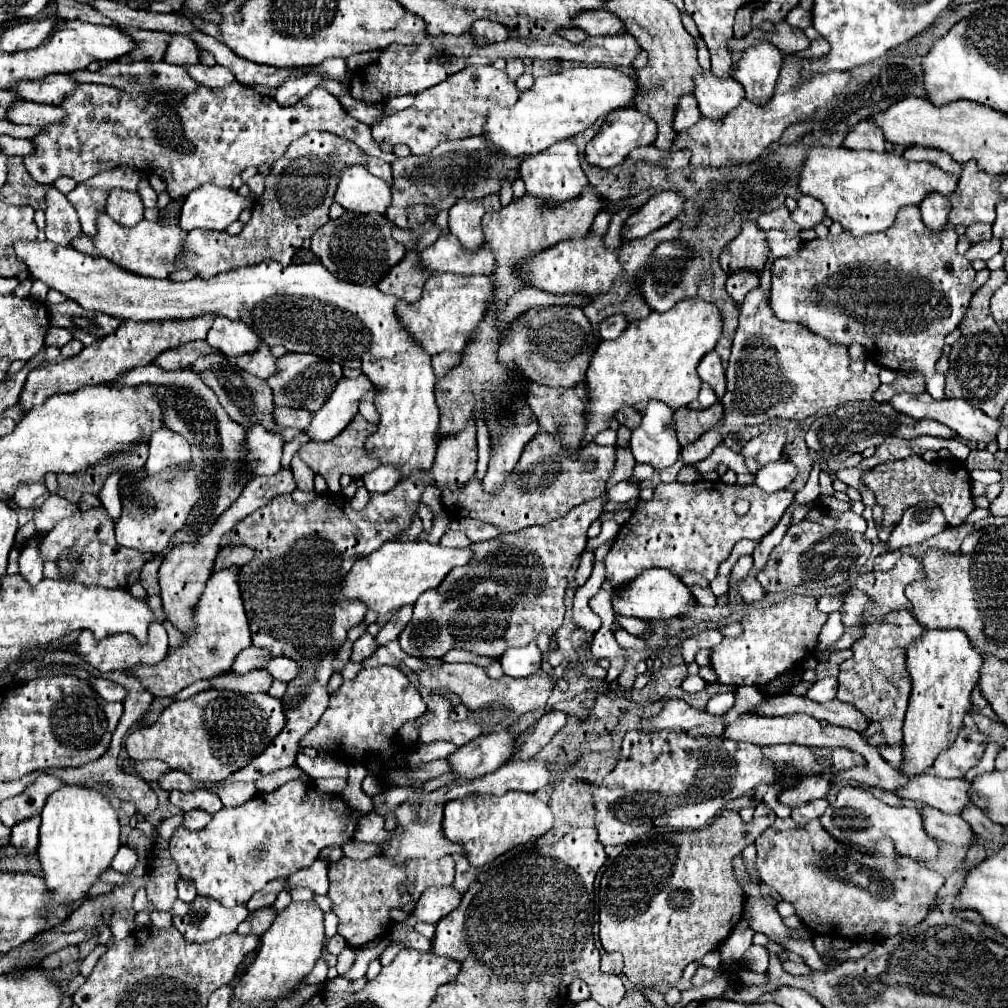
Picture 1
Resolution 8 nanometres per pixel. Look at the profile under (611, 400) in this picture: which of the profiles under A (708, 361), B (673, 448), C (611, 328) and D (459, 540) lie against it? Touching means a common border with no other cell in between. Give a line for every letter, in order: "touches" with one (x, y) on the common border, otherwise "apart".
A: touches (699, 364)
B: touches (661, 401)
C: touches (616, 337)
D: apart

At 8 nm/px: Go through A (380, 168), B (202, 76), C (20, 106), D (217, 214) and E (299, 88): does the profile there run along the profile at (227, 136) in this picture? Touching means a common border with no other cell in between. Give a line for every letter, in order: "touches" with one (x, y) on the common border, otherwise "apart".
A: touches (377, 157)
B: touches (215, 87)
C: touches (56, 121)
D: touches (203, 184)
E: touches (295, 102)

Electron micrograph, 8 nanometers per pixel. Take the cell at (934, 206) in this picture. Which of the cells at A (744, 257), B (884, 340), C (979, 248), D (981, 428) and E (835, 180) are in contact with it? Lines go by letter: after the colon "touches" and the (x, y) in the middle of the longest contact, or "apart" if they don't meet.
A: apart
B: touches (925, 223)
C: apart
D: apart
E: touches (933, 192)

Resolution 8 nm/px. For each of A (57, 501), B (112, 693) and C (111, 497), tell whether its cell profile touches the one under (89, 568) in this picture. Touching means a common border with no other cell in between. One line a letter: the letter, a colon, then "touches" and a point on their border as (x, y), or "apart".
A: touches (58, 521)
B: apart
C: touches (108, 513)

